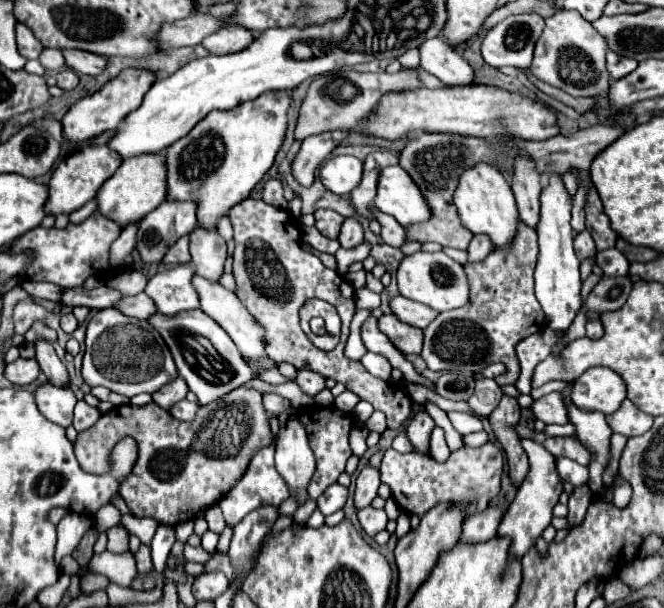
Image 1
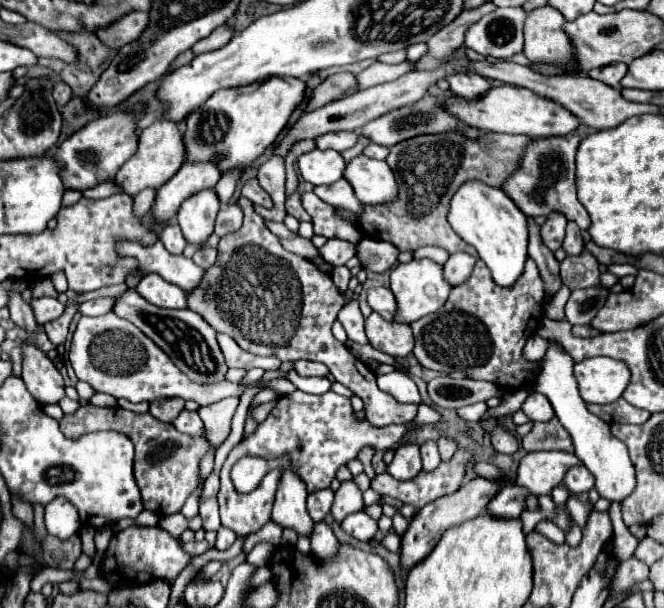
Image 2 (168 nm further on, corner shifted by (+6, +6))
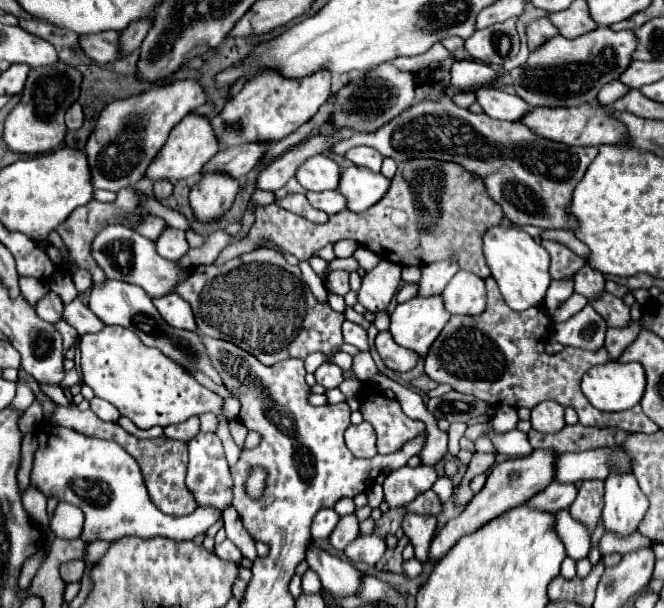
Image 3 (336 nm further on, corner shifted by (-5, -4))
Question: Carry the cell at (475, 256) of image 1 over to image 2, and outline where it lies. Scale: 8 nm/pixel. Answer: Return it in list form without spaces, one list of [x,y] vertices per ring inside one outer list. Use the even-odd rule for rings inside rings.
[[[452,253],[450,259],[444,263],[444,277],[450,281],[452,287],[464,283],[472,273],[476,259],[468,253]]]

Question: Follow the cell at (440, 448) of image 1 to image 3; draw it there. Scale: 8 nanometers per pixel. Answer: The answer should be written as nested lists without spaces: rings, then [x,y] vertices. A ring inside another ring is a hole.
[[[439,477],[431,489],[439,495],[441,503],[447,503],[447,499],[453,495],[453,485],[451,485],[449,477]]]

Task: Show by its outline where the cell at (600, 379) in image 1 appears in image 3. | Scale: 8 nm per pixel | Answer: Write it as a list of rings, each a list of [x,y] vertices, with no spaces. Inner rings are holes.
[[[611,359],[591,367],[583,375],[581,389],[589,403],[599,411],[631,409],[645,393],[645,371],[637,361],[619,363]]]

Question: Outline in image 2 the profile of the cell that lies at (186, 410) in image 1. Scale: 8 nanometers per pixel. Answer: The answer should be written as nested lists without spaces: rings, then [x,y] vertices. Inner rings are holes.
[[[182,409],[180,417],[176,417],[176,421],[172,425],[176,425],[176,429],[180,429],[180,433],[188,433],[188,435],[198,435],[204,427],[198,413],[188,411],[188,409]]]

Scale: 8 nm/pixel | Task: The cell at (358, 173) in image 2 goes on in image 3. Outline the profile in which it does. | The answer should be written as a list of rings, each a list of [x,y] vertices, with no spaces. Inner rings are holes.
[[[351,165],[347,169],[341,169],[337,191],[347,199],[347,209],[359,213],[375,205],[387,193],[389,183],[391,181],[381,173]]]

